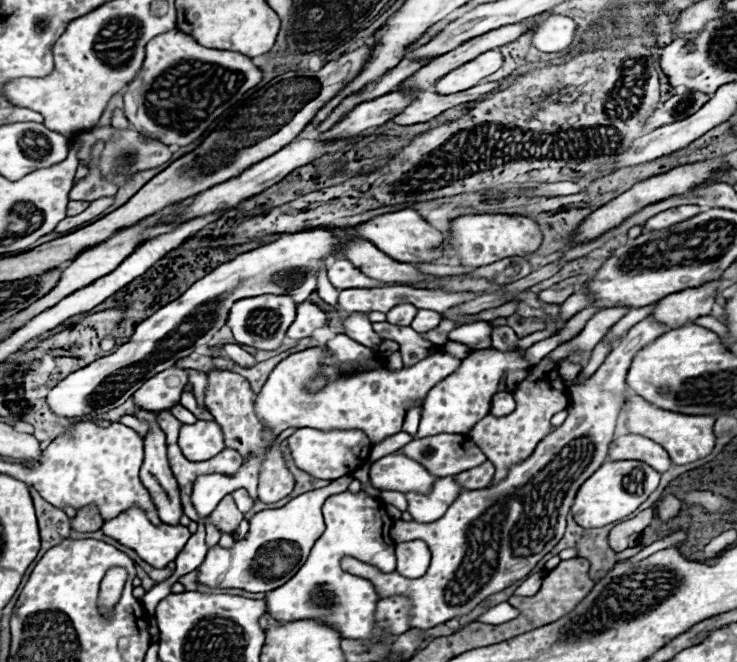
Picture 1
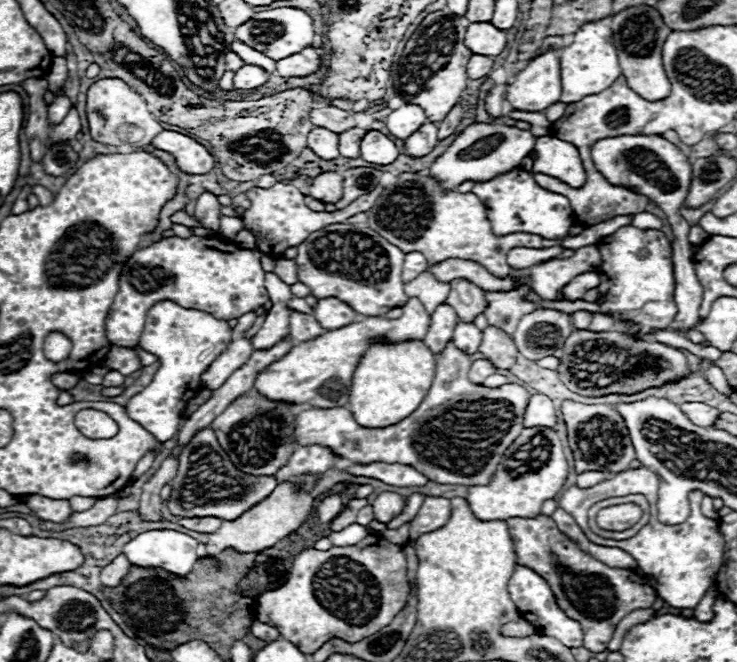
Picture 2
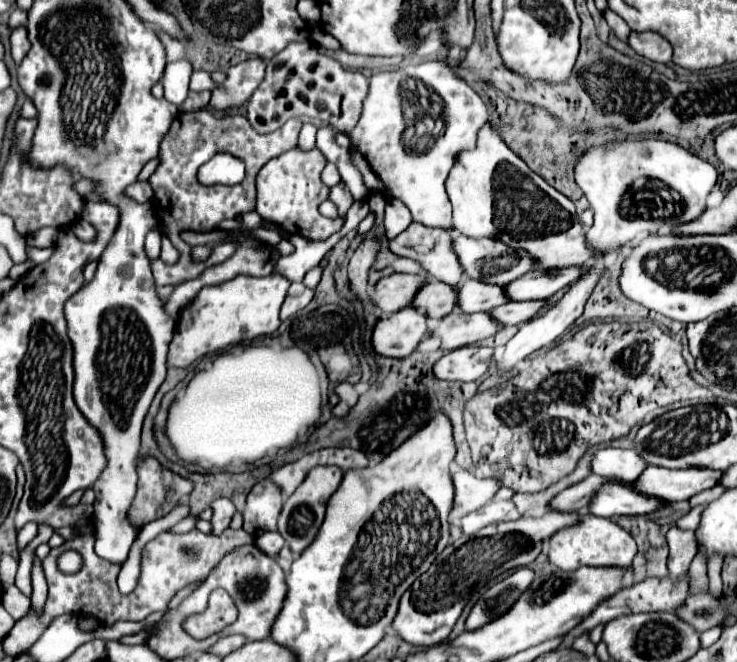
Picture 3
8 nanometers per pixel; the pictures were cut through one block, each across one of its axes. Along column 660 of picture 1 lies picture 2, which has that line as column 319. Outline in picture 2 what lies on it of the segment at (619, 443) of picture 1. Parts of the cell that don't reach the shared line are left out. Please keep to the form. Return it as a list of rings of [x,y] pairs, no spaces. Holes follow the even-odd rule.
[[[300,446],[296,448],[294,456],[290,456],[290,460],[282,468],[278,468],[278,472],[274,472],[274,476],[278,476],[278,480],[288,480],[298,474],[320,474],[340,462],[342,460],[334,456],[328,448]]]

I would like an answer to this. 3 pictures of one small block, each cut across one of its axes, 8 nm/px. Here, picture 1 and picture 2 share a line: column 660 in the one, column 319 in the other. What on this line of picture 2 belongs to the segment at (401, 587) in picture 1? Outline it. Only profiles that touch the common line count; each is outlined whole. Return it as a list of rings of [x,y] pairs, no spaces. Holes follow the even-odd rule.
[[[302,312],[290,314],[288,328],[295,343],[312,340],[324,332],[324,328],[318,324],[318,320],[312,314],[302,314]]]

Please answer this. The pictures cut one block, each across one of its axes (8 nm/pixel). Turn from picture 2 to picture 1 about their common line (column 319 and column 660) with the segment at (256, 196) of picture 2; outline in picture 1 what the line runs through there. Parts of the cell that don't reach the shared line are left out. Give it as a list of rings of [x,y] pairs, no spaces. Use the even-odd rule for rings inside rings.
[[[686,204],[686,206],[676,206],[676,208],[670,208],[670,210],[664,210],[664,212],[658,212],[656,216],[652,216],[642,232],[652,232],[652,230],[662,230],[662,228],[670,228],[674,224],[680,224],[682,220],[690,220],[690,216],[698,216],[700,212],[700,206],[696,204]]]

